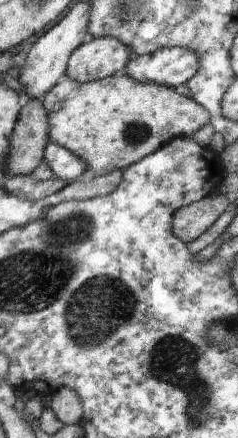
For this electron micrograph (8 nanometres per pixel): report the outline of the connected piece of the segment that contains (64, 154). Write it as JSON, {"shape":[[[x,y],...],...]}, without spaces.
{"shape":[[[50,142],[47,145],[43,159],[50,166],[54,177],[68,183],[88,176],[87,165],[83,158],[57,143]]]}

